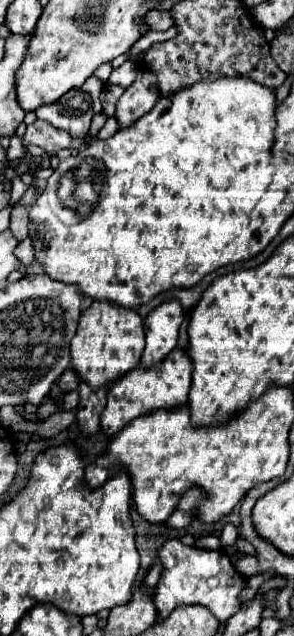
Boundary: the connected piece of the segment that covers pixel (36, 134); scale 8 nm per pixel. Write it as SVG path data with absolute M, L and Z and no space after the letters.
M35 120L33 124L27 126L27 132L23 136L23 146L39 146L43 148L47 154L57 154L57 150L61 148L69 148L71 146L71 136L65 134L63 130L57 130L53 124L45 122L45 120Z

